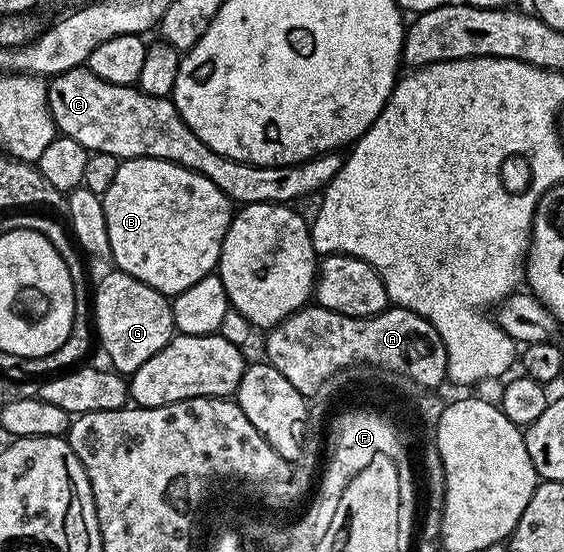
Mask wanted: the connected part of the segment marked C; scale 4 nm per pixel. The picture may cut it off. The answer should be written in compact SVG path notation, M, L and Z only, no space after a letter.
M83 66L54 75L48 81L47 107L55 121L56 131L64 138L77 140L77 144L81 144L88 152L96 154L109 152L120 160L124 158L160 158L161 160L178 162L179 165L213 180L213 184L217 184L217 188L221 188L221 192L225 192L225 196L231 199L232 203L245 206L265 204L266 202L295 204L298 198L307 198L310 194L315 193L318 195L326 190L328 184L333 180L333 176L337 176L337 172L343 167L345 161L344 155L339 152L321 154L317 158L310 158L307 162L298 162L292 166L254 166L248 162L238 162L232 158L226 158L213 152L213 148L206 146L190 130L170 97L154 98L135 86L109 84Z

